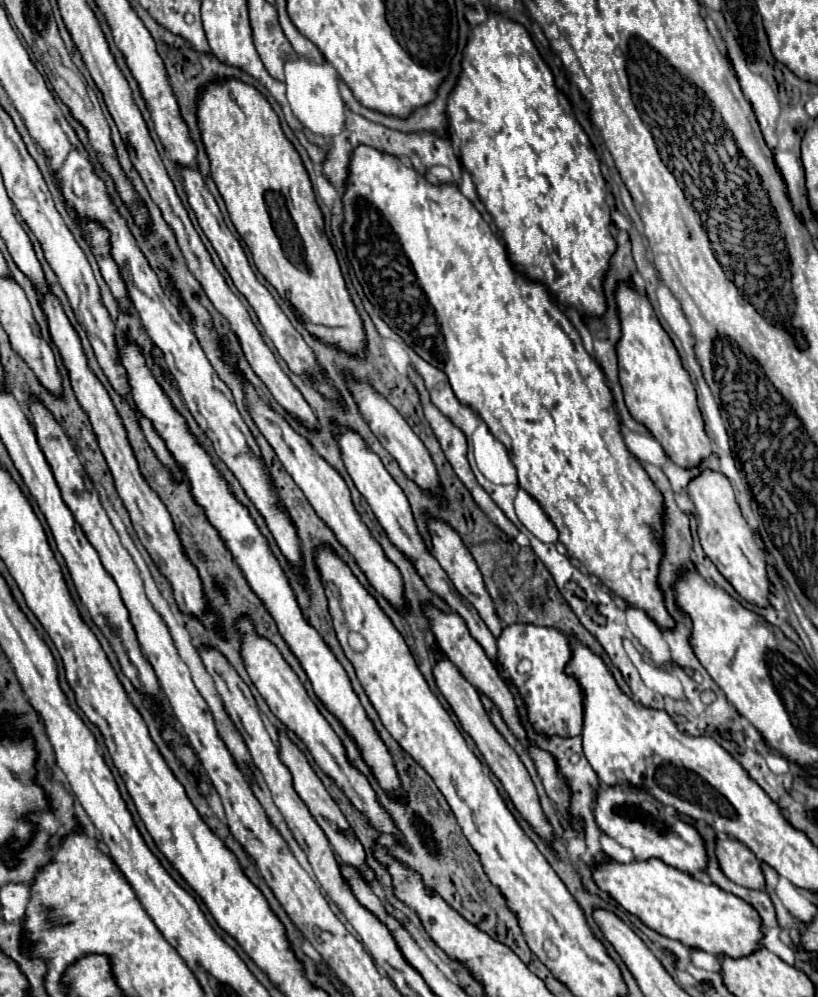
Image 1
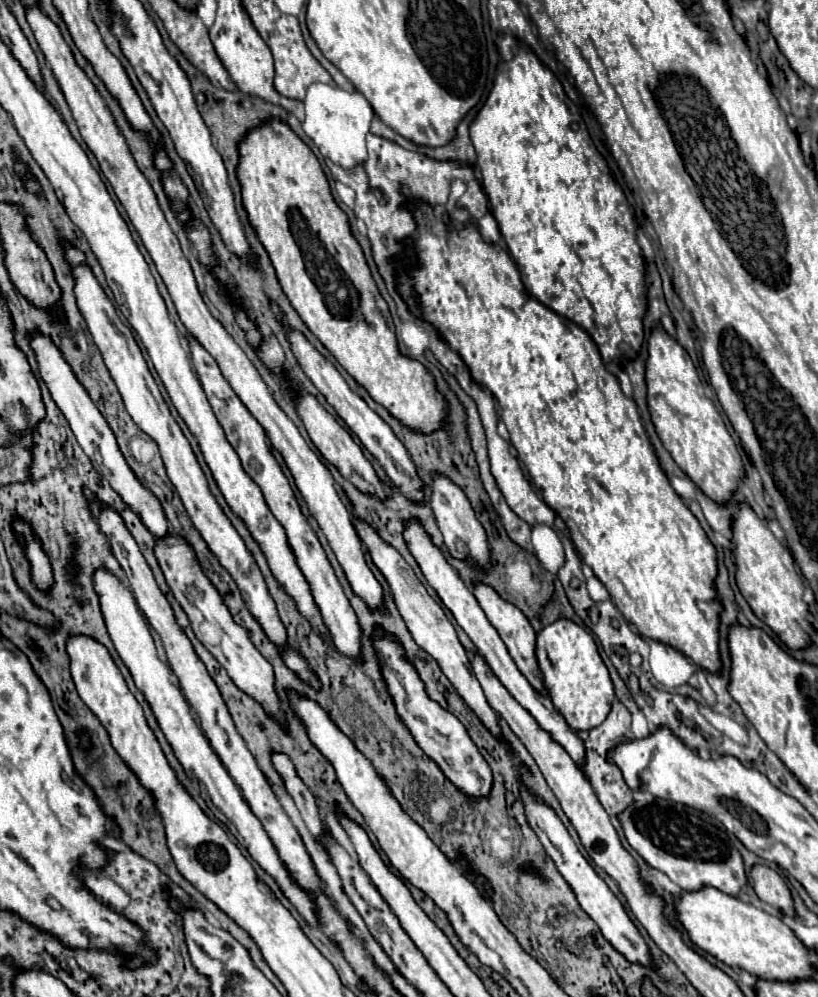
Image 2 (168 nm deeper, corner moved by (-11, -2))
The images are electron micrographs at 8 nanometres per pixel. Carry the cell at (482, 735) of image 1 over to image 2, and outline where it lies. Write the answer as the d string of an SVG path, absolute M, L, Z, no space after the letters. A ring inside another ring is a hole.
M521 788L521 798L525 804L525 814L527 814L527 822L531 824L531 828L535 830L535 834L539 836L545 852L551 856L551 860L555 862L559 874L567 880L567 884L571 886L571 890L575 892L577 902L581 904L581 908L597 922L599 930L603 932L603 936L613 944L613 948L617 952L621 952L629 962L641 962L641 964L651 964L651 956L649 956L649 948L643 942L641 934L637 932L635 924L629 920L629 916L625 914L623 904L615 898L615 894L607 888L607 884L597 876L597 872L593 870L593 866L583 858L583 854L579 852L579 848L575 846L573 838L569 836L567 828L563 826L563 822L557 818L557 814L553 812L553 808L549 808L543 802L537 802L525 788Z

